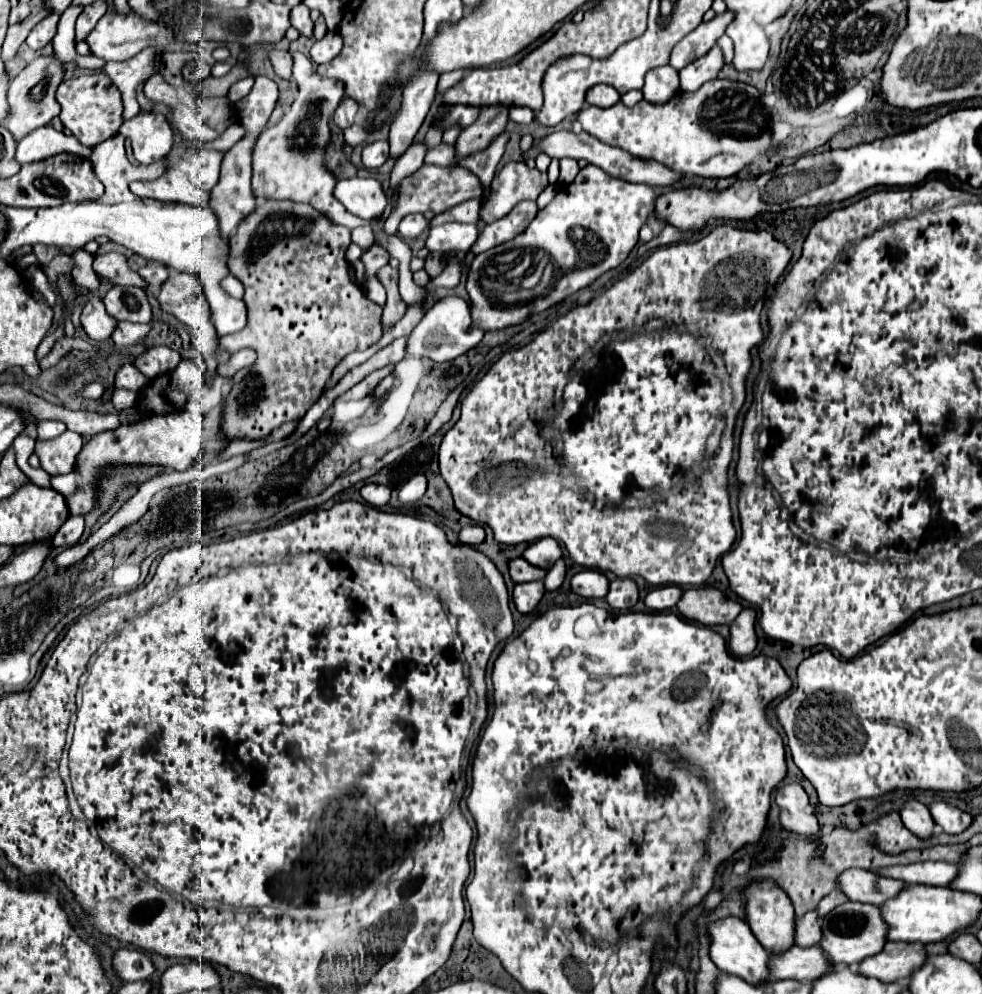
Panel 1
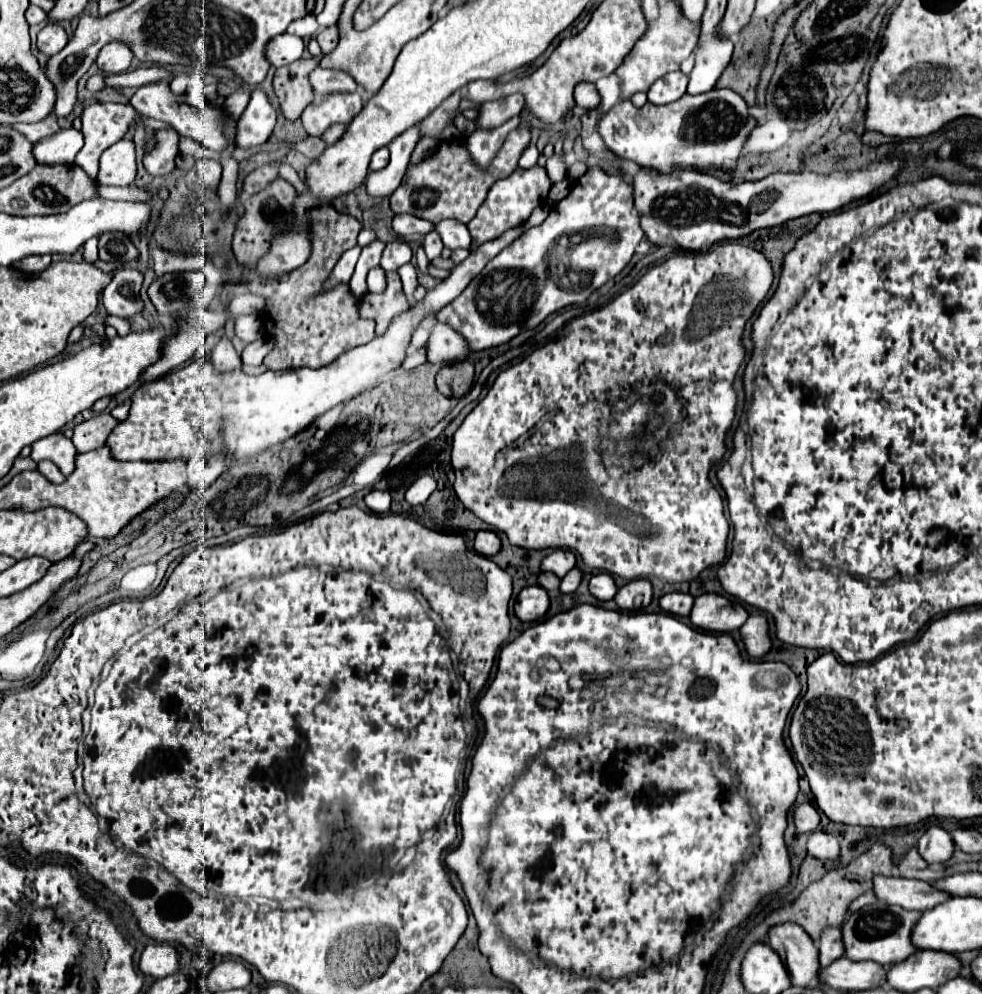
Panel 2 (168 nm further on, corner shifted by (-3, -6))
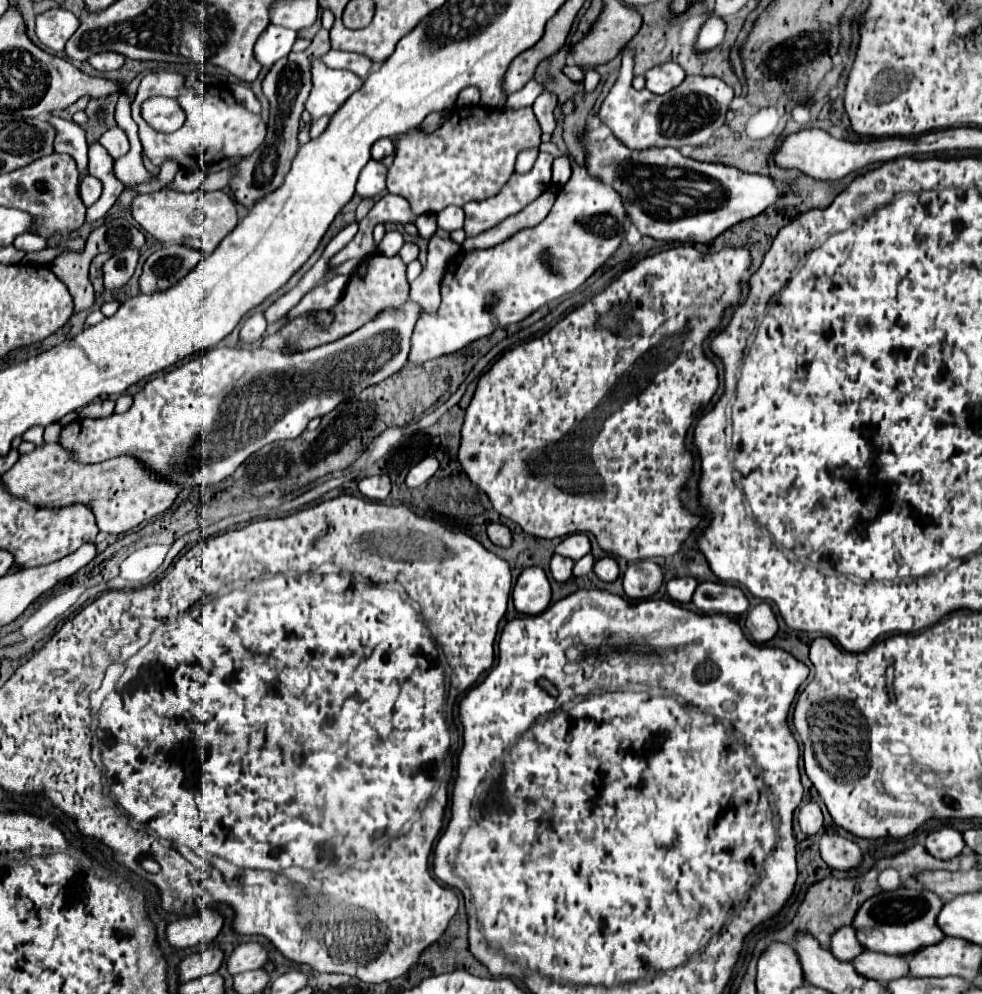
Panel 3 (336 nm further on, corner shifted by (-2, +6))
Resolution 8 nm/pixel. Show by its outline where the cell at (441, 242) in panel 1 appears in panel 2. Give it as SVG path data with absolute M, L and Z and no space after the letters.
M447 219L435 225L435 229L439 231L443 245L449 247L451 251L455 249L469 249L471 247L471 235L465 223L455 221L455 219Z

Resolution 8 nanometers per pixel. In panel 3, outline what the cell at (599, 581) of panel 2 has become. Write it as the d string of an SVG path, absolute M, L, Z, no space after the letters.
M602 557L602 559L596 561L596 565L594 565L594 573L596 573L602 581L616 581L620 569L618 569L616 559L612 559L612 557Z

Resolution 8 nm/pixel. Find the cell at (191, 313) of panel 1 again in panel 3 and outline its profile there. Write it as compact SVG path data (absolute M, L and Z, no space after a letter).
M170 245L154 251L144 261L142 275L138 279L140 293L156 293L176 285L200 263L202 257L202 251L190 249L186 245Z

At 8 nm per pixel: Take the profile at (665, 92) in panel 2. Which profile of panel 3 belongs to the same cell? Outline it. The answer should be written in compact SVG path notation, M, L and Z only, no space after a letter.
M670 61L670 63L662 63L658 67L652 67L650 71L646 71L644 77L646 77L648 91L652 91L656 95L664 95L664 93L672 91L674 87L678 87L684 81L686 73L678 63Z

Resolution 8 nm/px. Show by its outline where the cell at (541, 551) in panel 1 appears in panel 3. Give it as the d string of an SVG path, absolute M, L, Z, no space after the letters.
M584 533L568 535L568 537L556 547L556 553L562 555L562 557L570 557L570 559L578 561L578 559L582 559L586 553L590 553L590 539L588 539Z

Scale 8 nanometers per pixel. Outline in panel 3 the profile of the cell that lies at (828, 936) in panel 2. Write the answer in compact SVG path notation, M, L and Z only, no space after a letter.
M842 927L832 935L830 951L840 961L852 961L854 957L858 957L858 953L864 953L862 945L858 945L858 939L854 937L852 927Z

